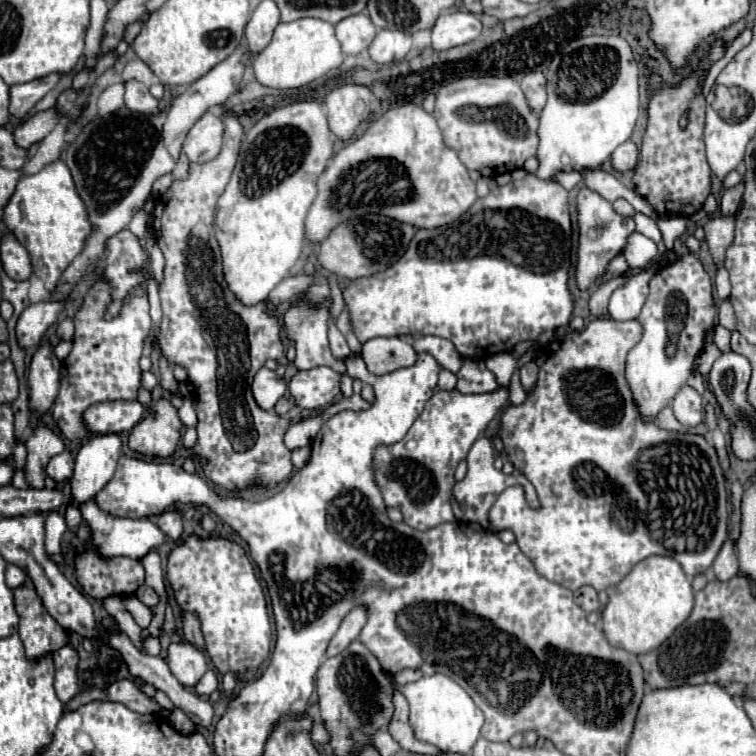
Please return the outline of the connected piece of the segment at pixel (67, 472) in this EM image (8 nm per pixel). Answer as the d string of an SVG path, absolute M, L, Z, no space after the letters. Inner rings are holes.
M69 451L55 455L47 465L47 475L55 481L65 481L73 475L73 457Z

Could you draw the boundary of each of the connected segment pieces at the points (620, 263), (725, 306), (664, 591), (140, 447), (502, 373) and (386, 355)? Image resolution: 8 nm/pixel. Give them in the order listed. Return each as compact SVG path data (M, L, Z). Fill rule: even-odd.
M617 255L617 257L615 257L611 263L609 263L609 269L607 269L607 273L605 273L603 277L599 277L597 281L599 281L599 283L603 283L603 281L607 281L607 279L611 279L611 277L623 275L627 269L629 269L629 265L627 265L625 257L623 257L623 255Z
M719 301L717 309L719 309L719 325L729 329L729 331L735 331L737 323L735 323L735 313L733 313L731 303L729 301Z
M651 555L647 559L643 559L641 563L637 563L633 567L633 571L615 587L609 589L609 603L603 609L603 631L607 635L607 641L613 647L625 649L629 653L641 655L647 651L653 651L655 647L659 647L665 639L669 639L673 635L673 631L679 627L679 623L683 623L683 619L687 619L687 615L691 613L693 607L693 587L689 577L683 573L681 565L667 555Z
M157 399L153 409L155 415L145 417L131 429L129 447L147 457L169 457L179 443L183 425L179 421L177 409L171 407L169 399Z
M527 351L527 353L525 353L523 357L519 357L519 359L515 359L511 353L497 353L497 355L489 357L485 363L487 363L487 367L495 373L497 383L503 385L503 383L509 383L509 379L511 379L511 375L513 375L515 369L523 367L523 365L529 363L531 359L535 359L535 351Z
M377 337L363 345L361 357L373 375L387 375L401 367L411 367L417 361L417 351L403 337Z

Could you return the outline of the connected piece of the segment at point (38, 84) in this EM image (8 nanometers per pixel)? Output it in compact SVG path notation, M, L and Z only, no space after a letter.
M51 73L43 79L11 87L11 105L9 111L13 117L25 117L61 79L61 73Z

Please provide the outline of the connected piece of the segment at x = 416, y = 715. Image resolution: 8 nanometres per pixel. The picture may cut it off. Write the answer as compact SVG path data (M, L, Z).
M435 673L401 687L401 691L409 701L409 723L419 741L431 743L445 753L471 753L475 741L479 739L479 731L483 727L485 717L481 709L473 703L473 699L467 695L467 691L463 691L463 687L459 687L451 677Z

